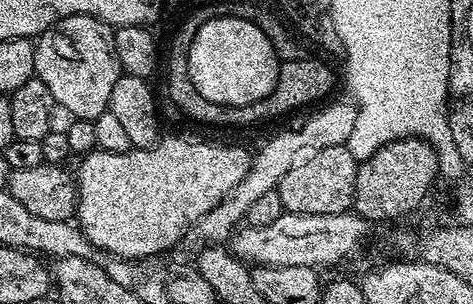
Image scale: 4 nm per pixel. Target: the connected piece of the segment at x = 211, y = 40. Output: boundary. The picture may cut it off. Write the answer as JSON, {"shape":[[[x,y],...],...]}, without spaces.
{"shape":[[[219,16],[198,30],[189,47],[189,69],[195,89],[219,105],[251,105],[275,89],[281,72],[275,44],[251,21]]]}

